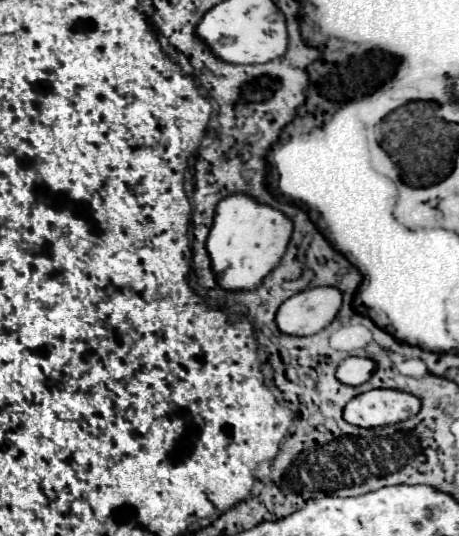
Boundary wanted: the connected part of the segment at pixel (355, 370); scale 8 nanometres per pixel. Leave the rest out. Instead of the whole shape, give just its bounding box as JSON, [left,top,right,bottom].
[336,357,374,387]

